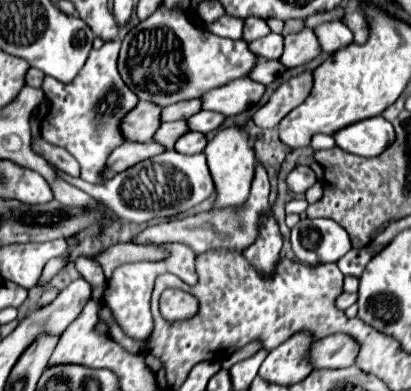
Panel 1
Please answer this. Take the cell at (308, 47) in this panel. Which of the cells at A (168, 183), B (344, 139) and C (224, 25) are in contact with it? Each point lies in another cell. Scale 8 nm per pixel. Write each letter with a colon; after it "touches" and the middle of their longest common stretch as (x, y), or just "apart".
A: apart
B: apart
C: apart

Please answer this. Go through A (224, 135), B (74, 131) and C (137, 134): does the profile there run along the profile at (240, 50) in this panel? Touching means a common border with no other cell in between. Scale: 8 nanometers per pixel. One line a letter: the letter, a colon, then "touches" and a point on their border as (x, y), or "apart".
A: apart
B: touches (121, 76)
C: touches (151, 102)

